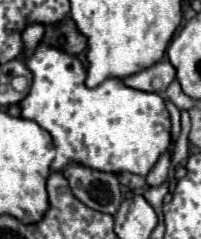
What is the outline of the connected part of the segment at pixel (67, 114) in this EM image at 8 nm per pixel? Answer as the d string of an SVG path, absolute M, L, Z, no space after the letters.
M39 45L33 57L25 59L25 65L33 71L33 83L31 93L21 101L23 109L21 115L37 121L43 129L51 133L57 151L51 165L53 171L61 171L67 163L83 163L97 171L109 171L109 173L129 171L145 177L155 167L155 161L159 161L159 157L163 155L163 149L169 149L171 119L161 95L129 89L119 79L107 79L99 87L87 89L83 63L77 61L73 55L67 55L47 45Z

